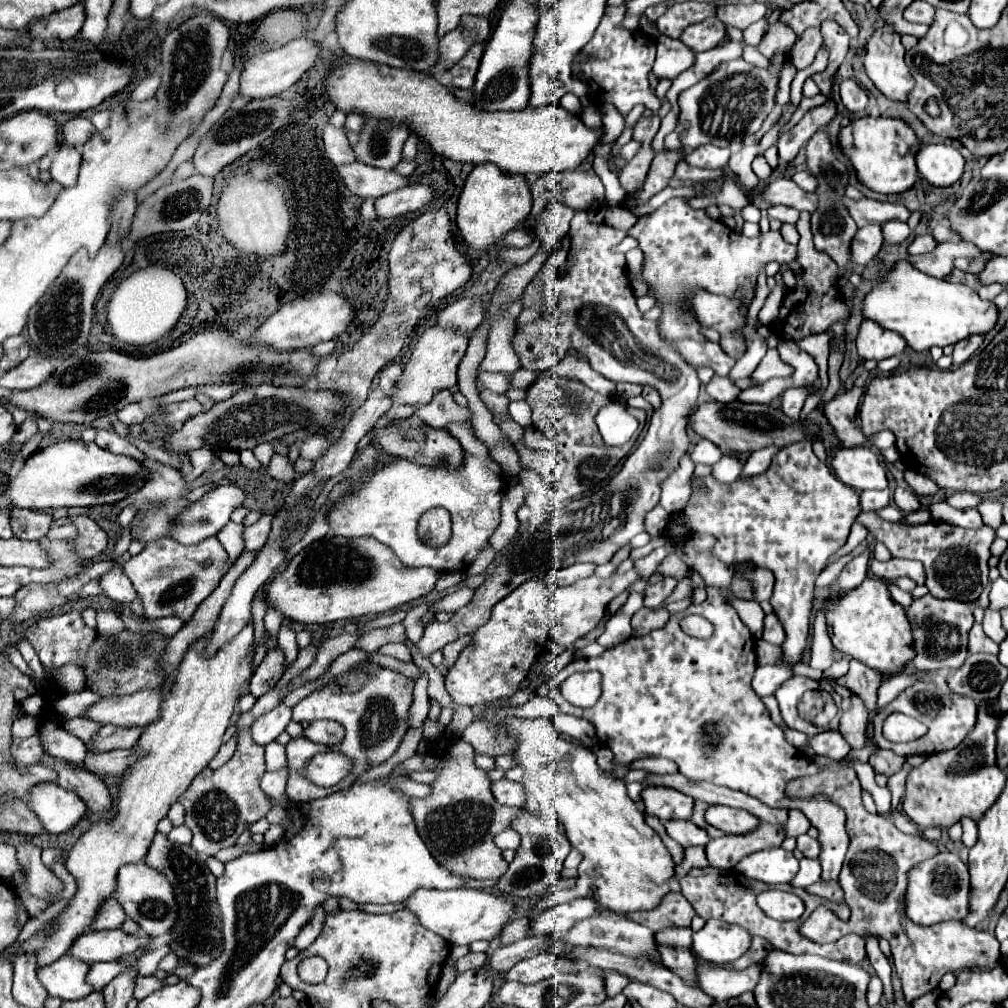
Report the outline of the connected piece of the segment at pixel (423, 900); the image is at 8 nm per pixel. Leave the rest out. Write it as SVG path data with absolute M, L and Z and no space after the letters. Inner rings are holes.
M417 889L407 901L405 907L411 909L421 925L441 935L451 945L469 945L471 941L485 939L493 941L499 937L505 923L511 921L517 903L511 897L501 893L487 893L481 889L449 889L449 891L435 891L435 889Z

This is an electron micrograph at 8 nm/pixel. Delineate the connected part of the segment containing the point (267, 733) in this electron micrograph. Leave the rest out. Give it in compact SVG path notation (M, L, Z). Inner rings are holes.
M279 703L273 711L269 711L267 715L259 717L253 727L251 727L251 735L255 739L255 743L259 745L267 745L271 741L277 739L279 733L285 731L285 727L291 721L291 709L285 703Z

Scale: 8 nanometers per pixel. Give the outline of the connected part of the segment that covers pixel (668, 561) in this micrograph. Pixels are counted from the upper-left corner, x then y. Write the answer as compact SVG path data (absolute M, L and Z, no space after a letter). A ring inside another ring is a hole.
M667 555L657 571L663 573L663 575L667 575L667 577L673 577L673 579L681 581L683 575L689 571L689 567L677 555Z

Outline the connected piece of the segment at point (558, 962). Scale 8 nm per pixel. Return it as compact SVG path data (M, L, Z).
M545 951L545 953L539 953L531 959L519 961L517 965L513 965L513 969L509 969L503 975L503 979L527 985L527 983L537 983L541 979L553 977L557 973L571 973L577 969L579 969L577 961L573 961L573 959L565 961L565 959L559 959L559 957L551 955L549 951Z

